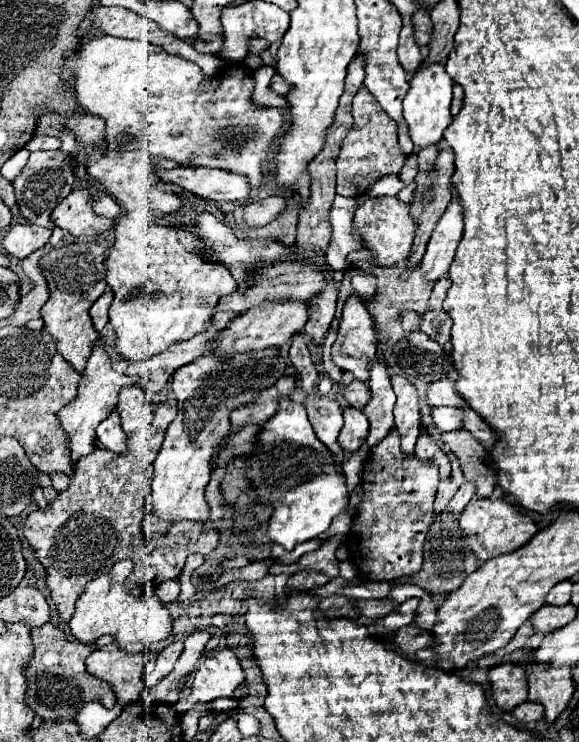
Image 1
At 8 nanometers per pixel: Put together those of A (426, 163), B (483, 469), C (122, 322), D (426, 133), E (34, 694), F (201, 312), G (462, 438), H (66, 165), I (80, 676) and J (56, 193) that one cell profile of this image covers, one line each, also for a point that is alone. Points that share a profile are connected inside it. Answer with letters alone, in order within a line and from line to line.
A
B G
C F
D
E I
H J

